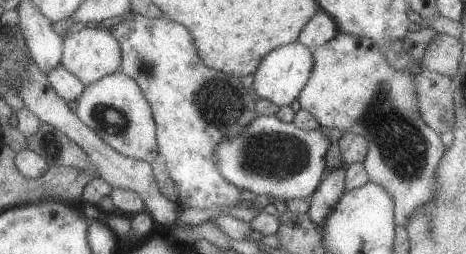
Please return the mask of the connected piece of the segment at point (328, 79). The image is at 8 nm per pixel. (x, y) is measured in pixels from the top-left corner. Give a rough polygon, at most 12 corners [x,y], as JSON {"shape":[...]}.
{"shape":[[372,40],[314,48],[297,96],[366,140],[394,224],[436,196],[446,146]]}

